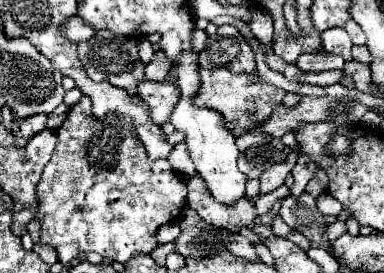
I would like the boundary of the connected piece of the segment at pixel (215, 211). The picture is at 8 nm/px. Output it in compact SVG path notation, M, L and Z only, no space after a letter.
M197 174L187 180L187 204L209 224L237 232L255 220L255 206L249 198L241 198L235 204L219 204L205 180Z

